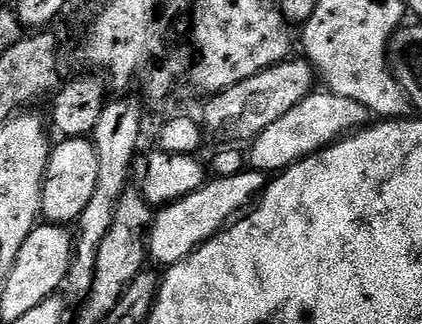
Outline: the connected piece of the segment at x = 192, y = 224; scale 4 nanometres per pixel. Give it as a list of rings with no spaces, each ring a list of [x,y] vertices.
[[[247,168],[236,176],[208,180],[196,192],[161,207],[154,215],[148,235],[149,261],[169,268],[184,260],[197,246],[215,238],[235,221],[266,189],[267,181],[267,175],[262,171]]]

